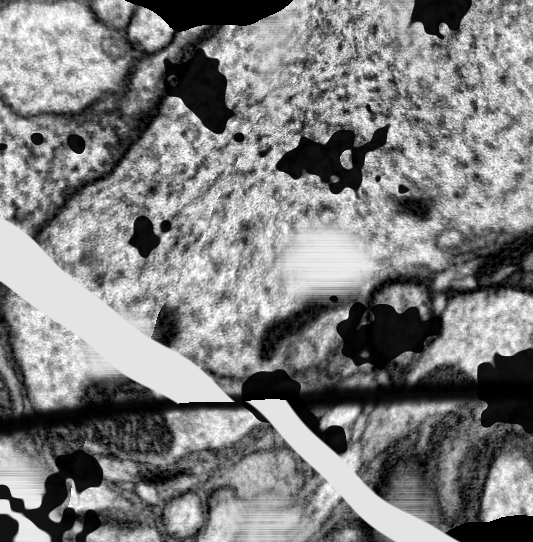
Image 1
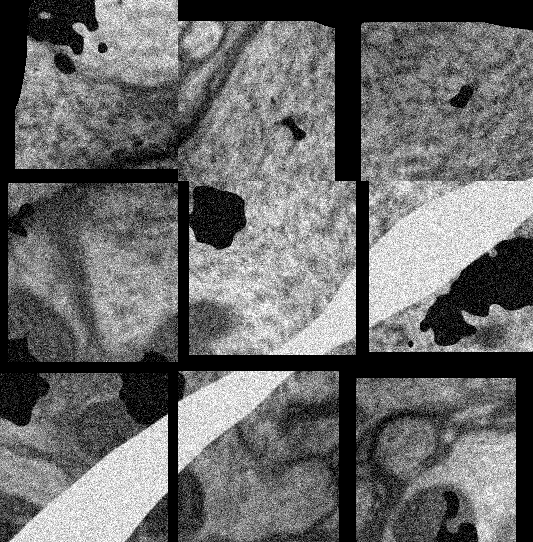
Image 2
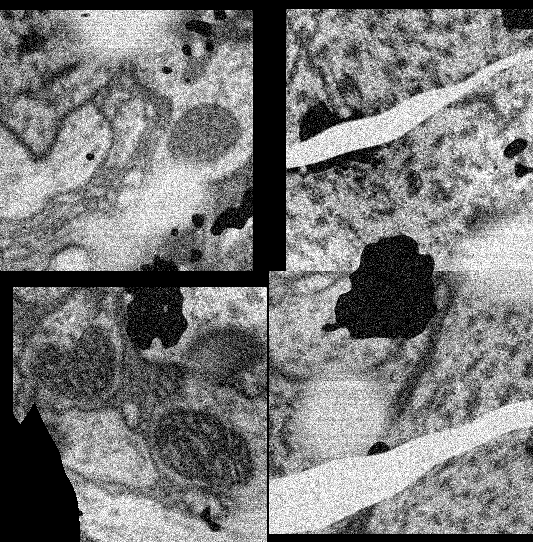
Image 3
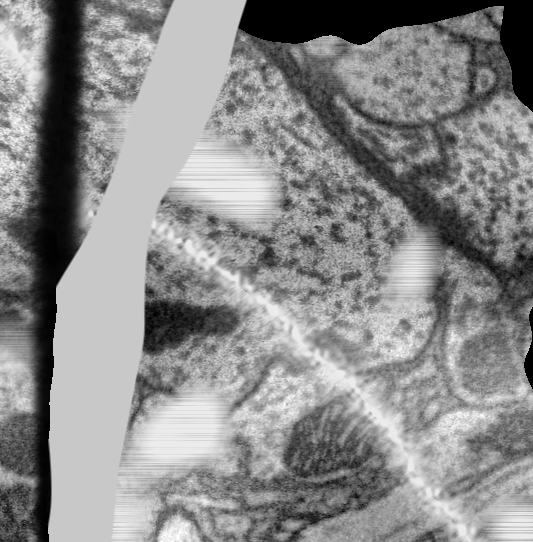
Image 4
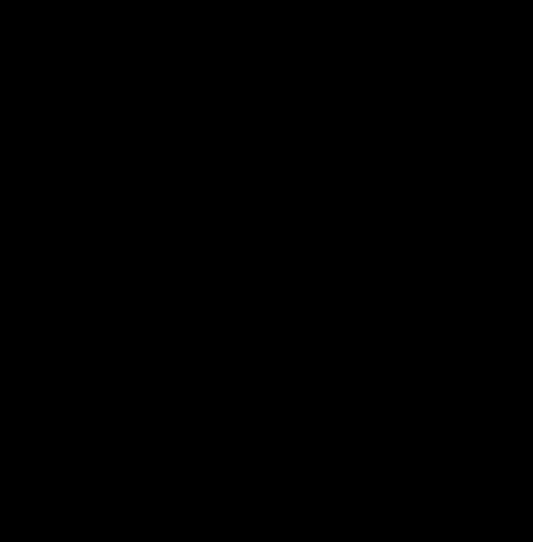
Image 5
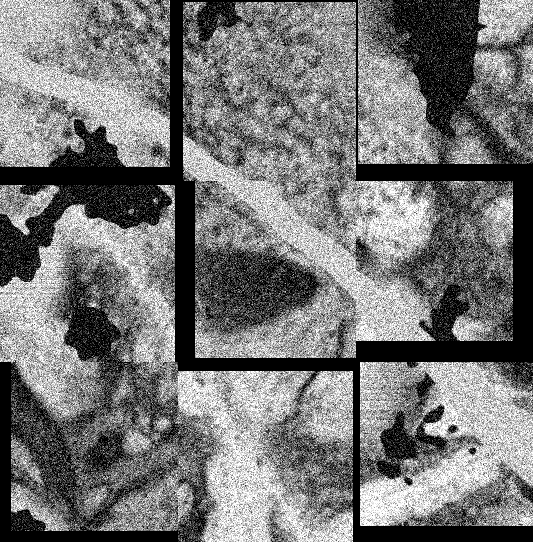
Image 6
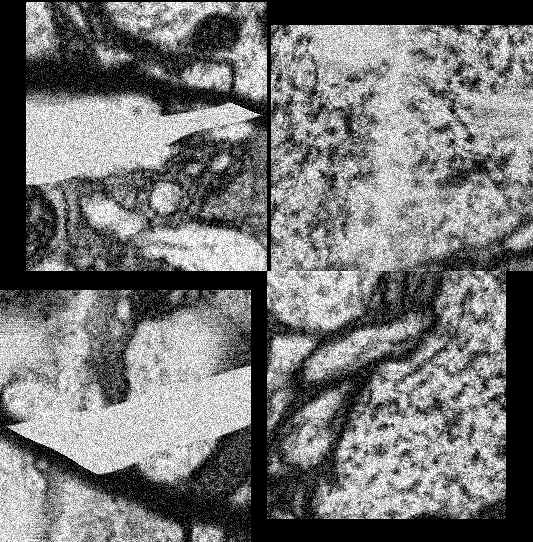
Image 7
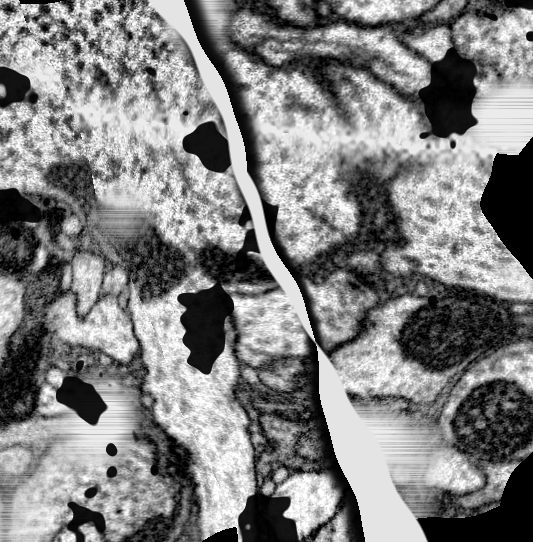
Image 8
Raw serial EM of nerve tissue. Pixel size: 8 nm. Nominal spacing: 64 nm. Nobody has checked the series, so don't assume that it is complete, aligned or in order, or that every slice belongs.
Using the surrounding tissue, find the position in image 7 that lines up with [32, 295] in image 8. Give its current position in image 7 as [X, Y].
[121, 345]

